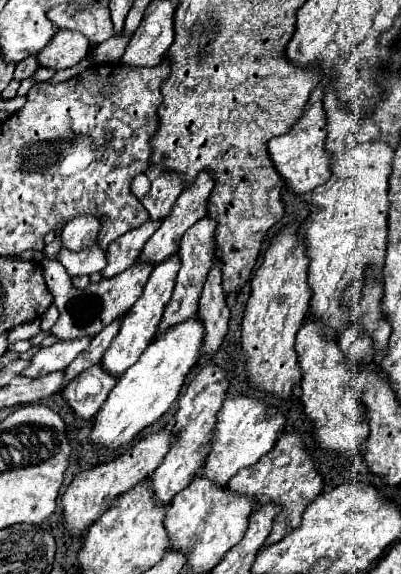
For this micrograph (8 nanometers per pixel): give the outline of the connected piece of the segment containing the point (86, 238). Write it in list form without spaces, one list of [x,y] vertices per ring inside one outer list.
[[[82,215],[78,219],[72,219],[66,223],[66,227],[60,233],[62,245],[70,251],[82,251],[96,243],[98,237],[98,219],[90,219],[90,215]]]

